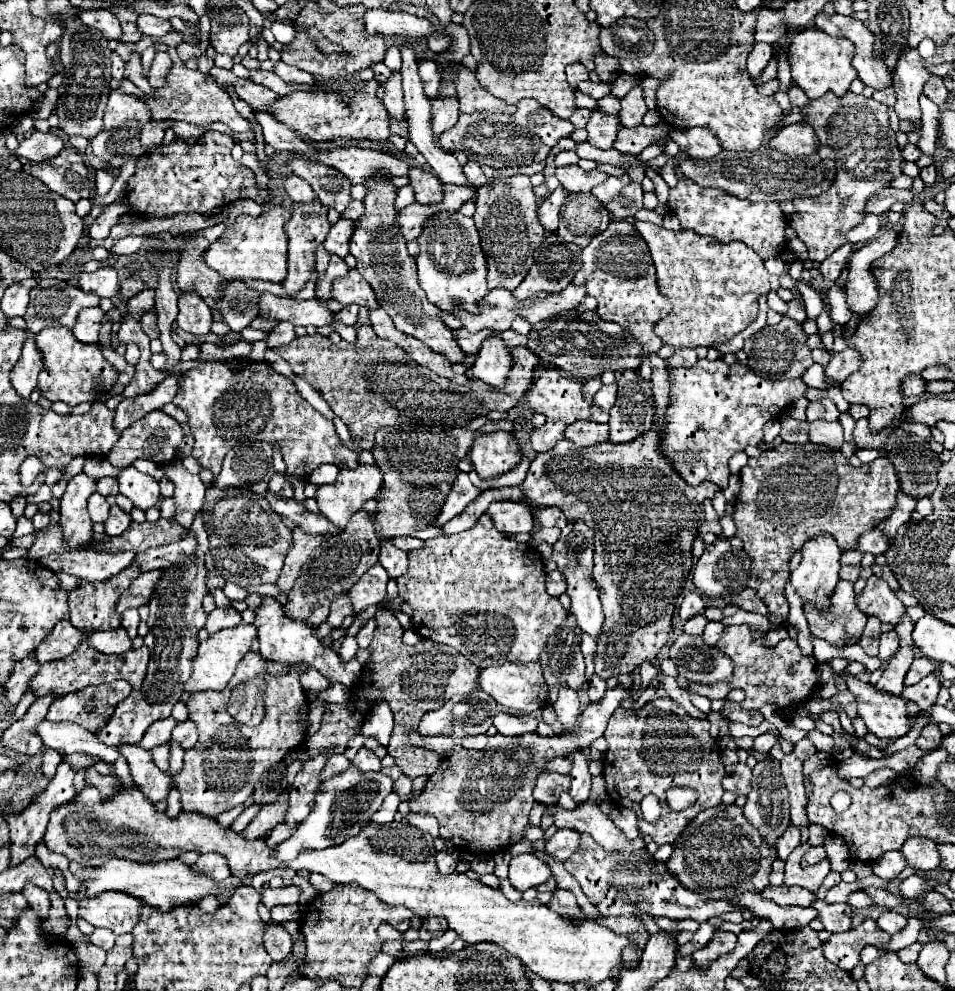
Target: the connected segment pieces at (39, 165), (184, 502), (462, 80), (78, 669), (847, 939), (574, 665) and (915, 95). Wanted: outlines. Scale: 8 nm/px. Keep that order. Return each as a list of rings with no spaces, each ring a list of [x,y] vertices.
[[[63,148],[57,156],[47,162],[29,162],[23,166],[25,172],[49,186],[49,190],[77,202],[81,198],[91,198],[95,180],[93,170],[83,164],[83,156],[75,148]]]
[[[175,458],[167,466],[163,466],[163,470],[165,470],[165,476],[169,480],[173,480],[173,484],[175,484],[175,494],[173,494],[175,520],[185,528],[185,532],[189,532],[197,512],[203,506],[207,486],[201,482],[199,476],[189,474],[179,458]]]
[[[461,66],[457,74],[457,96],[461,102],[461,112],[465,114],[473,114],[473,112],[509,112],[513,114],[517,110],[517,106],[509,106],[503,100],[497,100],[485,88],[481,88],[475,74],[465,66]]]
[[[87,640],[79,646],[77,652],[73,652],[69,658],[61,658],[57,662],[47,662],[41,666],[41,670],[29,680],[29,690],[35,694],[35,698],[43,698],[45,694],[53,694],[57,698],[67,696],[75,690],[81,690],[85,686],[97,686],[97,684],[109,684],[113,680],[127,680],[133,688],[141,686],[141,678],[145,678],[149,662],[149,650],[147,646],[141,646],[137,650],[129,650],[119,656],[107,656],[87,646]]]
[[[867,918],[861,926],[851,928],[847,934],[831,934],[831,940],[823,944],[825,958],[839,966],[841,970],[851,972],[861,962],[861,950],[865,946],[885,948],[889,942],[889,934],[877,930],[875,920]]]
[[[573,614],[549,636],[545,650],[539,656],[543,676],[549,686],[549,704],[557,700],[557,686],[565,686],[581,692],[587,688],[585,662],[581,654],[581,628]]]
[[[903,50],[899,54],[899,60],[895,64],[895,74],[897,74],[897,104],[895,112],[899,114],[901,120],[909,120],[919,124],[921,122],[921,108],[919,108],[919,96],[923,92],[923,84],[931,76],[917,50]]]

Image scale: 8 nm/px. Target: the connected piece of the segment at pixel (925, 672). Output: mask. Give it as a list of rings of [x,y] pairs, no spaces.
[[[915,658],[907,678],[905,678],[905,686],[913,686],[917,682],[921,682],[925,676],[929,676],[931,672],[937,670],[937,664],[933,660],[927,660],[927,658]]]

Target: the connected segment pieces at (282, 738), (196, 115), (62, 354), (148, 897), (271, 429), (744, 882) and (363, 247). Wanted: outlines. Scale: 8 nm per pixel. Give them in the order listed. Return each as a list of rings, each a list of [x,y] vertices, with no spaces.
[[[247,652],[235,671],[232,682],[245,680],[263,674],[267,678],[265,704],[267,714],[259,726],[245,726],[235,722],[227,714],[227,704],[231,696],[231,686],[221,692],[205,690],[193,692],[187,700],[189,720],[197,724],[199,740],[197,744],[185,752],[183,768],[173,776],[173,786],[181,792],[181,806],[185,812],[197,812],[209,818],[215,818],[237,804],[247,802],[249,794],[253,794],[253,786],[257,778],[269,768],[275,766],[295,750],[307,732],[307,698],[299,684],[299,676],[307,670],[307,666],[291,666],[293,670],[285,676],[269,676],[266,670],[268,661],[255,652]]]
[[[168,47],[167,53],[173,59],[173,68],[167,74],[167,86],[155,88],[153,94],[145,94],[143,98],[153,114],[153,120],[185,120],[189,124],[209,124],[209,122],[225,122],[233,132],[245,132],[247,128],[253,130],[253,124],[247,122],[231,104],[231,98],[225,90],[213,82],[207,74],[199,70],[189,70],[185,62],[178,57],[176,47]]]
[[[65,326],[45,328],[35,336],[35,344],[43,356],[43,370],[39,374],[37,388],[41,396],[51,402],[67,402],[69,406],[77,406],[81,402],[93,402],[101,394],[105,394],[117,378],[113,366],[103,358],[99,344],[81,344],[73,338],[71,330]]]
[[[111,858],[103,866],[89,868],[77,862],[69,864],[69,872],[83,884],[87,898],[93,898],[105,890],[113,892],[125,892],[129,896],[139,898],[143,904],[159,908],[159,910],[171,910],[175,906],[187,906],[195,904],[197,900],[219,894],[219,886],[213,880],[207,880],[203,874],[193,874],[193,870],[179,860],[169,862],[133,862],[133,860],[121,860]]]
[[[223,362],[199,364],[181,376],[173,404],[189,418],[191,434],[195,436],[191,456],[215,476],[221,472],[225,454],[233,446],[249,440],[269,442],[271,446],[279,444],[287,474],[309,476],[325,462],[357,468],[357,452],[341,442],[333,422],[319,414],[297,392],[291,378],[277,374],[267,362],[251,362],[241,370],[231,370]]]
[[[719,804],[715,808],[703,810],[685,826],[685,830],[679,834],[679,838],[673,844],[673,854],[667,860],[667,868],[673,870],[673,876],[677,876],[683,888],[699,892],[705,900],[729,900],[745,892],[761,892],[769,884],[771,864],[775,856],[777,852],[769,844],[765,844],[759,830],[745,818],[743,808],[735,804],[731,806]]]
[[[385,172],[375,174],[369,180],[379,180],[379,182],[365,182],[365,188],[367,188],[367,196],[363,198],[365,214],[359,220],[355,220],[353,238],[349,240],[351,254],[357,258],[357,270],[371,284],[379,306],[391,316],[399,332],[405,332],[421,340],[433,352],[443,354],[451,364],[455,362],[463,364],[467,354],[455,342],[453,332],[447,328],[447,324],[439,318],[441,310],[425,298],[425,292],[421,290],[417,282],[415,258],[409,256],[405,236],[401,234],[401,226],[397,226],[395,222],[399,214],[395,210],[395,198],[397,198],[399,188],[387,186],[387,182],[383,182],[383,180],[391,180],[391,174],[385,174]]]

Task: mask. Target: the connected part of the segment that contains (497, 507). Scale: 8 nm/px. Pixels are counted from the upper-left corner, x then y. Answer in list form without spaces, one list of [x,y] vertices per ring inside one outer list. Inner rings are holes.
[[[493,502],[487,514],[491,514],[493,524],[499,532],[519,534],[519,532],[533,532],[535,528],[531,510],[515,502]]]

